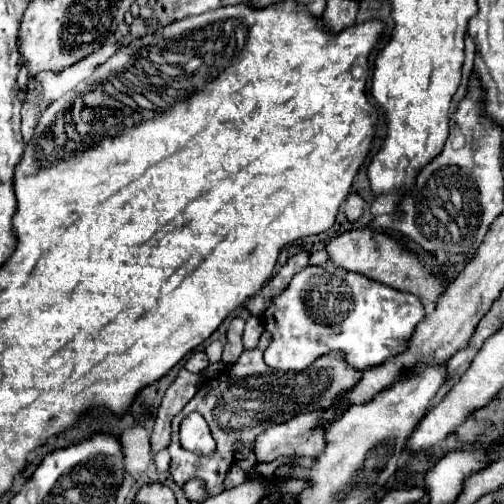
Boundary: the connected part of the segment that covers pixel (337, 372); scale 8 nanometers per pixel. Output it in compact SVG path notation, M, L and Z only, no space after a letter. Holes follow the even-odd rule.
M265 331L255 349L243 351L237 363L233 363L231 367L225 367L225 371L217 379L205 381L195 393L195 397L173 417L173 433L167 449L171 453L169 471L177 485L183 485L191 477L199 477L205 481L209 495L221 493L225 473L235 461L237 443L243 443L245 447L253 449L257 435L261 435L267 427L289 421L299 413L309 413L313 409L333 405L335 401L339 401L339 397L343 397L343 393L353 389L363 375L363 371L353 369L341 353L335 353L335 361L331 359L331 355L323 355L315 359L315 363L307 367L307 375L299 375L299 381L289 381L289 383L273 381L275 379L273 369L269 369L263 361L263 349L269 345L269 341L271 341L271 335ZM193 411L199 411L201 415L205 415L205 421L217 441L217 451L207 461L199 461L197 455L191 455L185 449L181 449L177 441L177 429L181 419Z

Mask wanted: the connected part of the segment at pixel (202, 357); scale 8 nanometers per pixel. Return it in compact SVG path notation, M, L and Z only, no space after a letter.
M195 351L195 353L187 359L185 369L191 371L191 373L201 373L207 365L209 365L209 357L207 357L207 353L205 353L205 351Z

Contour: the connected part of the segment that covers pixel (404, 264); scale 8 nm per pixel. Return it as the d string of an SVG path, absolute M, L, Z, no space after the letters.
M363 227L363 229L353 229L347 231L343 235L333 237L327 245L325 251L329 253L329 261L333 261L335 265L339 265L341 269L359 273L367 279L379 281L383 285L389 285L393 289L399 291L407 291L413 293L421 299L429 299L429 301L437 301L437 297L443 293L443 285L441 285L441 275L433 275L429 269L425 269L419 259L405 251L395 239L381 235L381 233L373 233L371 229Z

